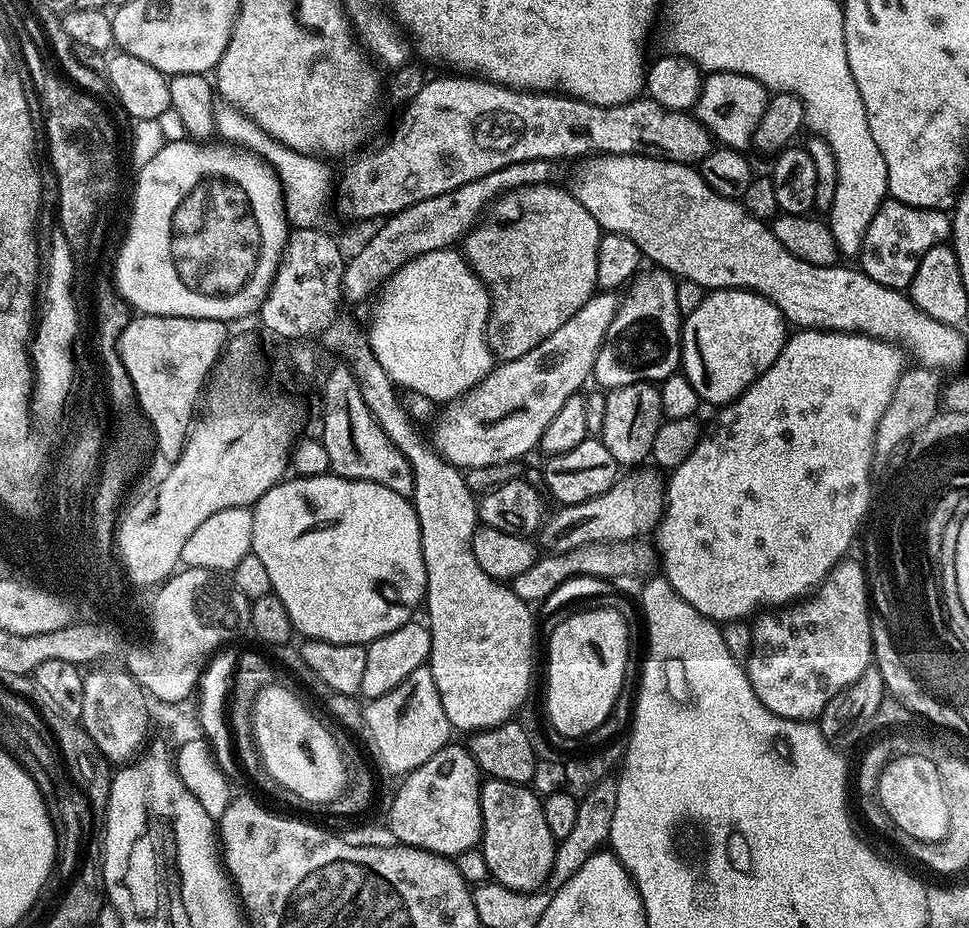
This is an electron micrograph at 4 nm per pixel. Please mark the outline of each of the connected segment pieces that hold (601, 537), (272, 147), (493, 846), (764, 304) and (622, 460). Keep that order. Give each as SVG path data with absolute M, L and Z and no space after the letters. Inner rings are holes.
M644 470L633 471L636 473L626 480L624 478L617 479L616 483L610 485L602 494L598 494L586 502L565 504L557 507L555 509L557 511L556 516L549 515L544 523L540 525L538 533L539 547L545 553L551 555L566 554L568 550L578 550L580 546L590 546L591 544L605 542L632 542L635 541L635 536L640 536L643 532L651 533L664 516L666 484L663 479L655 480L654 477L647 476L646 473L640 471Z
M225 102L217 103L214 110L215 133L221 136L221 141L232 146L239 146L247 150L264 162L275 173L279 181L279 188L283 192L284 215L288 217L288 223L293 229L315 228L321 223L320 211L324 203L329 203L330 187L334 182L334 172L323 164L323 159L307 152L296 152L285 144L280 144L266 130L251 119L233 104ZM329 186L329 188L328 188Z
M485 779L480 789L480 826L488 874L495 883L515 892L536 892L549 883L558 842L546 826L541 797L531 787Z
M721 288L709 291L704 297L702 306L698 306L698 310L694 310L694 314L683 317L682 320L682 375L690 382L690 386L694 386L694 390L705 405L716 404L715 406L723 406L730 404L737 396L742 395L772 365L774 358L778 358L786 339L784 328L786 329L784 315L780 313L778 306L771 304L765 296L759 296L756 292L750 292L743 288Z
M643 380L642 382L634 382L630 386L614 388L606 395L606 419L602 422L599 439L604 441L606 450L610 450L610 454L614 454L617 465L636 464L632 466L640 466L643 465L640 464L643 460L647 461L651 457L652 447L654 446L654 434L658 434L664 419L660 390L655 383Z

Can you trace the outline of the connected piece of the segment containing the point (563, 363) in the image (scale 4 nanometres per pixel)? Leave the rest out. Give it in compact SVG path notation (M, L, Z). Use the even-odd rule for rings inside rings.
M612 290L597 291L569 318L546 342L538 342L530 354L522 354L522 358L514 358L497 363L491 372L464 393L458 400L453 400L448 408L439 413L436 429L436 442L434 448L444 459L449 460L456 468L469 470L468 468L492 468L495 464L508 464L511 460L520 460L531 448L535 449L540 443L542 434L546 434L546 426L554 419L554 414L562 410L566 398L577 395L587 380L592 376L592 367L598 358L598 350L604 341L606 330L610 330L610 322L614 322L614 314L618 307L618 296Z

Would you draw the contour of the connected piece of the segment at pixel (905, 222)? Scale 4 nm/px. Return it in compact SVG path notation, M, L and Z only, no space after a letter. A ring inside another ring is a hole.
M886 198L878 208L858 253L858 267L874 282L887 288L908 290L918 270L918 262L926 250L945 243L952 234L952 218L947 211L939 208L919 208L906 202Z

